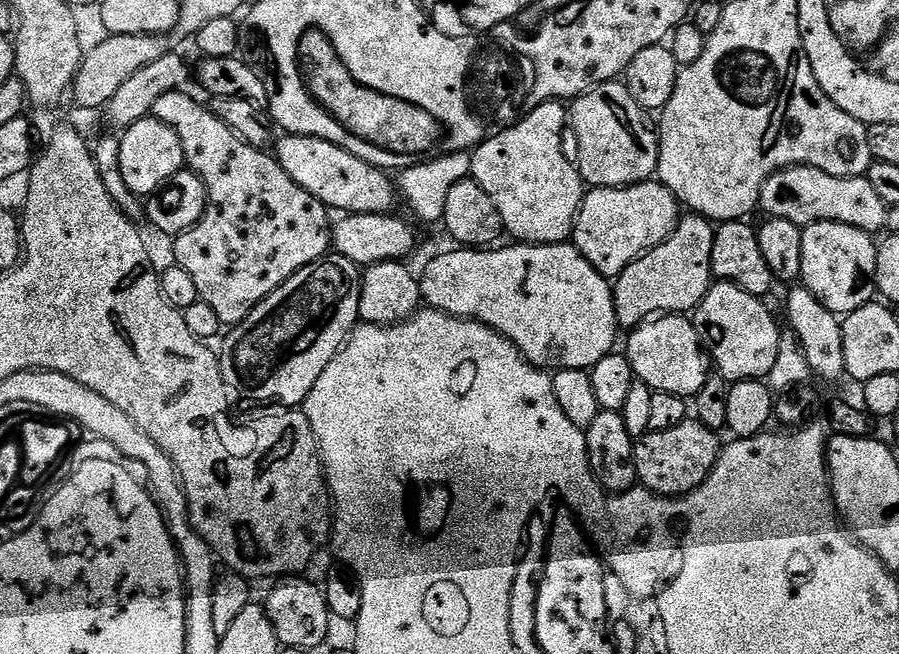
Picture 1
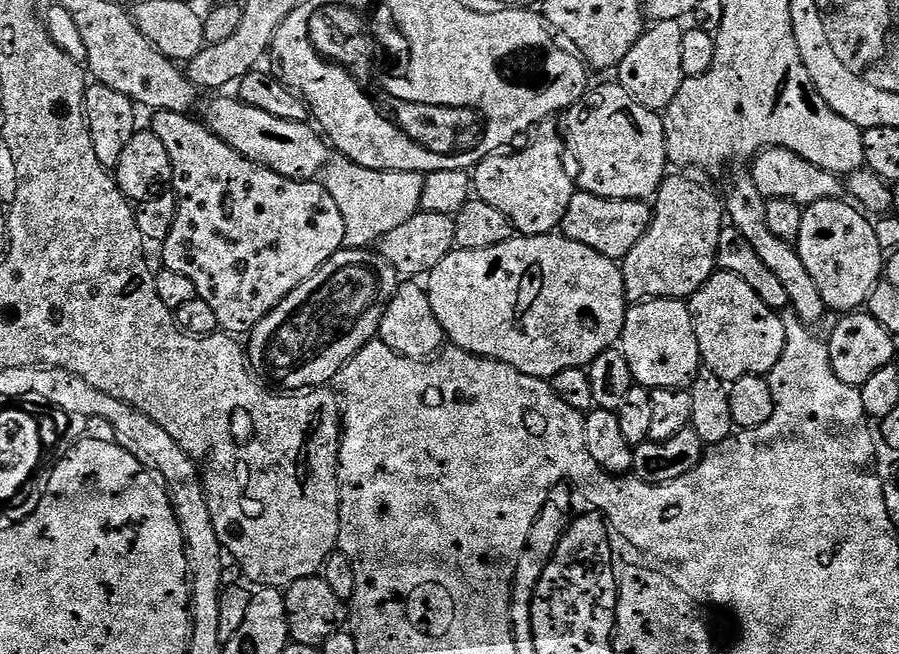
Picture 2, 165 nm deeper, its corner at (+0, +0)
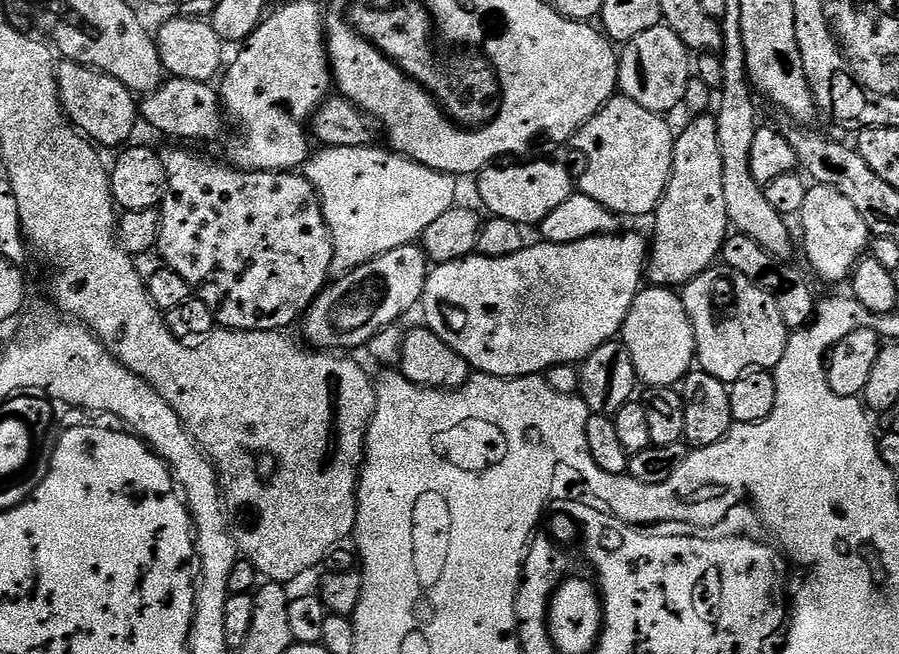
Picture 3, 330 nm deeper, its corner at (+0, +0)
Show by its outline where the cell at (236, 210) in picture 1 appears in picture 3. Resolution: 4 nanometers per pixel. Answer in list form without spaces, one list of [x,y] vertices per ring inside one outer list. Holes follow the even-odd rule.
[[[172,146],[169,152],[163,153],[166,166],[166,178],[168,179],[168,193],[164,196],[164,202],[160,205],[160,243],[158,253],[163,263],[174,274],[182,274],[186,282],[191,286],[195,299],[206,302],[214,314],[217,325],[220,328],[230,328],[234,332],[278,332],[288,330],[292,323],[299,321],[307,313],[317,294],[326,287],[332,270],[332,235],[326,226],[324,211],[320,205],[320,196],[314,190],[314,186],[302,174],[291,172],[249,172],[247,168],[237,168],[231,163],[219,164],[208,156],[199,156],[196,152],[187,152],[187,147]]]

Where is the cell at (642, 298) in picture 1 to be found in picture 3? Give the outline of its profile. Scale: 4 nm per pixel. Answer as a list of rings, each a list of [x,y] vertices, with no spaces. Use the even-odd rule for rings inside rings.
[[[693,115],[683,135],[676,138],[672,177],[668,180],[664,196],[655,210],[655,220],[656,229],[650,235],[650,255],[646,265],[647,279],[652,279],[649,281],[653,285],[686,285],[717,263],[724,242],[730,235],[730,225],[726,214],[726,198],[722,195],[722,150],[718,146],[718,122],[715,115]]]

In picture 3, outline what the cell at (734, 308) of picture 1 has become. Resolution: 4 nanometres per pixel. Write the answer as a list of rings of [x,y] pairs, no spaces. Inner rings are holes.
[[[713,266],[683,285],[684,309],[696,335],[695,363],[725,382],[753,370],[774,370],[782,362],[790,329],[782,322],[774,298],[750,278],[727,266]]]

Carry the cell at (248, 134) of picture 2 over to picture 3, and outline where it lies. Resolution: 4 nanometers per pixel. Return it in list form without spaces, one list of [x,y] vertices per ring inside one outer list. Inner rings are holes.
[[[165,79],[160,87],[143,97],[138,108],[139,115],[152,128],[164,136],[173,136],[173,141],[212,140],[224,128],[226,113],[217,89],[203,80]]]

